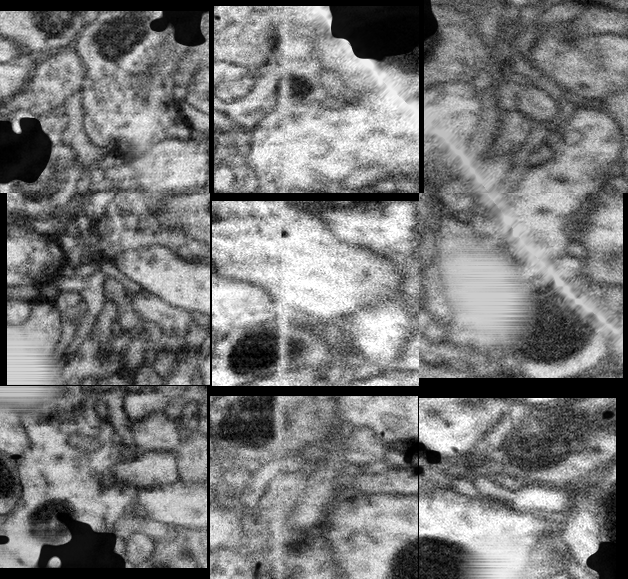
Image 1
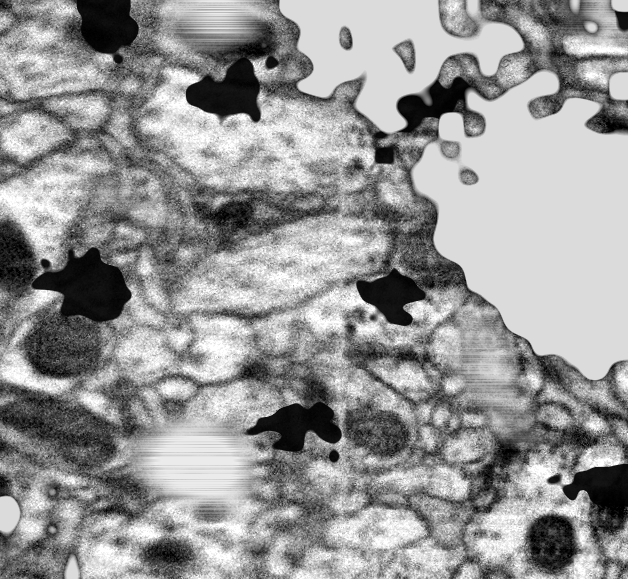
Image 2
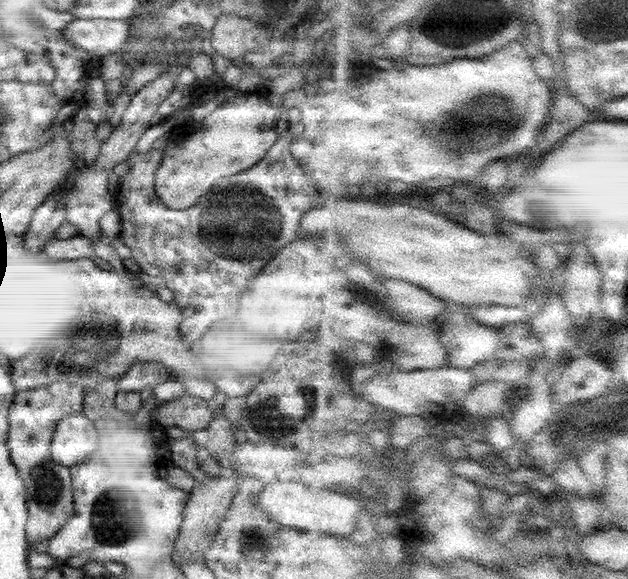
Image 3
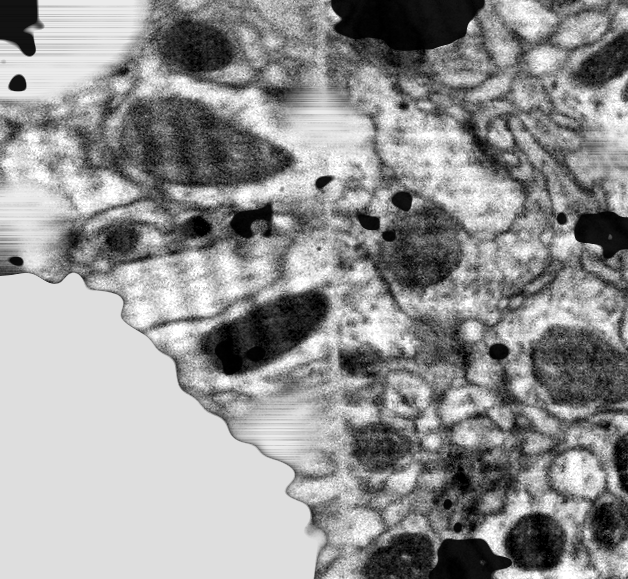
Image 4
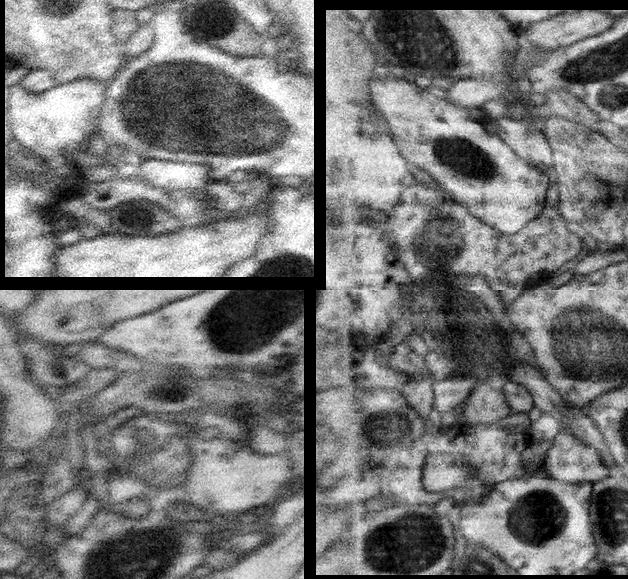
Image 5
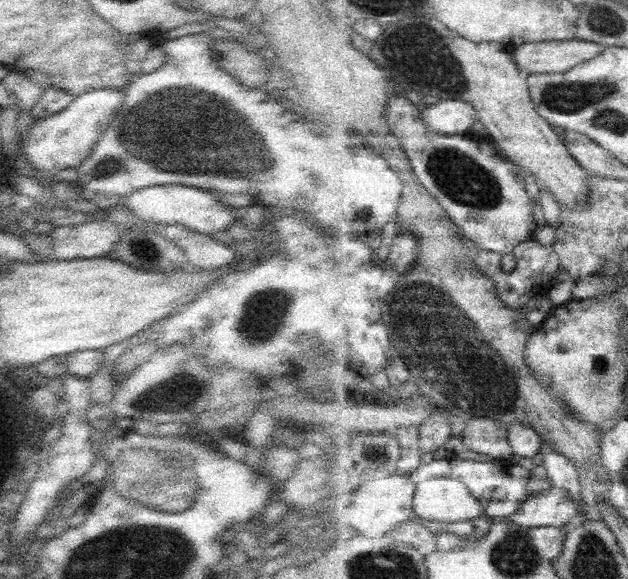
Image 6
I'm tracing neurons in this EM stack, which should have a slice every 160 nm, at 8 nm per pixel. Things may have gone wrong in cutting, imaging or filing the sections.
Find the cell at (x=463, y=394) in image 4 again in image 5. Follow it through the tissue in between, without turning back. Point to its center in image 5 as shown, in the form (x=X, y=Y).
(x=456, y=391)

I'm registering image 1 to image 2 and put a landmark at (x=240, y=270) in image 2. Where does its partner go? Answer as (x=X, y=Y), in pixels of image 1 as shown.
(x=382, y=271)

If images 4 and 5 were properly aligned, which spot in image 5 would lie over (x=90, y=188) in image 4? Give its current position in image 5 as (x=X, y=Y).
(x=101, y=156)

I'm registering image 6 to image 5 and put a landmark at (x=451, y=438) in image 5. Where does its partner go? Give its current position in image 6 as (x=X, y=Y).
(x=441, y=469)

